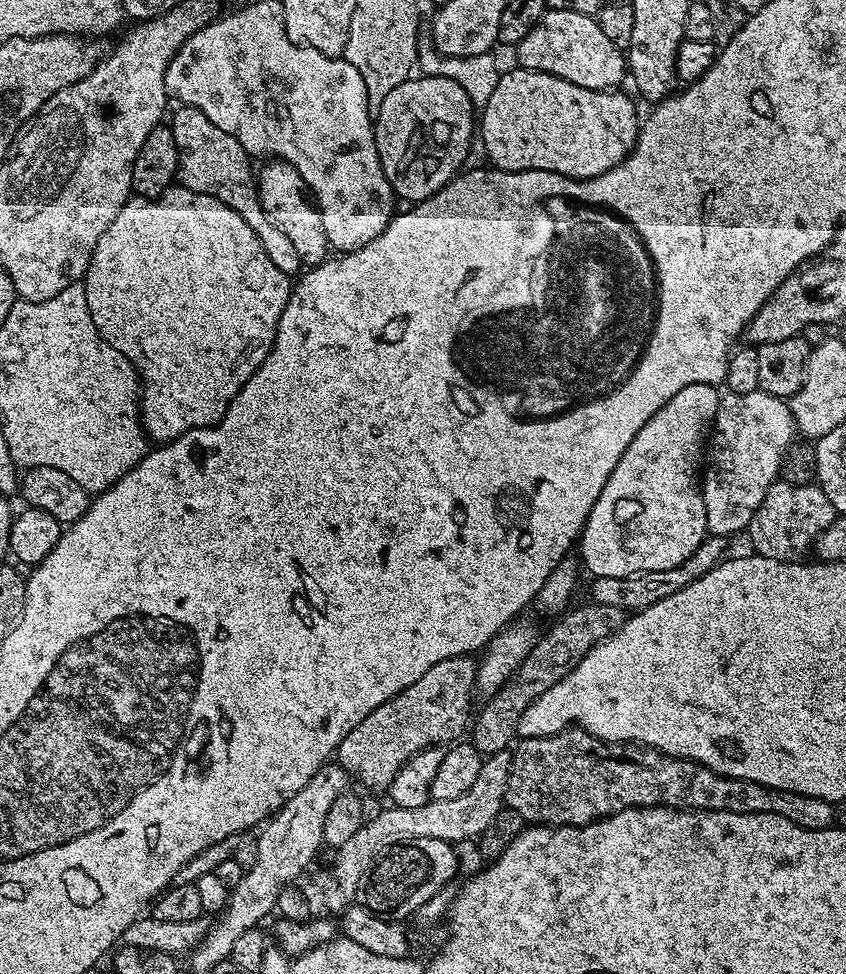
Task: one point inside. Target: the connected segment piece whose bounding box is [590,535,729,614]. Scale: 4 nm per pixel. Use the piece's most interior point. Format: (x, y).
(632, 594)

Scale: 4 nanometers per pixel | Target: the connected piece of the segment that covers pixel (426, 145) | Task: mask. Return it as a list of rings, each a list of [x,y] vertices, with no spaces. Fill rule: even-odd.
[[[416,74],[402,82],[402,86],[394,86],[394,90],[382,98],[382,106],[374,112],[374,127],[378,158],[393,193],[399,199],[401,196],[408,200],[404,202],[419,202],[443,188],[468,164],[468,153],[474,143],[474,109],[466,90],[462,90],[458,82],[441,76]]]

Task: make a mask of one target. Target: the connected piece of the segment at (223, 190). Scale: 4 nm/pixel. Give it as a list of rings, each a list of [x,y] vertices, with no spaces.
[[[180,106],[177,109],[172,120],[170,116],[170,127],[174,134],[174,146],[178,146],[179,183],[198,194],[218,198],[218,202],[242,214],[242,222],[246,222],[246,226],[250,226],[250,230],[258,234],[270,262],[274,262],[274,266],[278,266],[282,274],[290,278],[295,277],[302,268],[298,249],[290,243],[289,236],[282,234],[282,230],[274,226],[270,214],[266,214],[266,210],[262,208],[260,195],[256,189],[258,176],[254,168],[252,172],[253,161],[248,151],[240,145],[238,138],[226,134],[226,130],[218,130],[218,126],[214,126],[214,122],[210,122],[210,118],[202,114],[202,110],[187,106]]]

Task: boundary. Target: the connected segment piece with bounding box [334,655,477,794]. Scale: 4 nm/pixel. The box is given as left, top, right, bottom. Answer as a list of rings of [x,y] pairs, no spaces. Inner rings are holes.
[[[471,655],[455,656],[438,662],[414,686],[402,690],[394,698],[382,702],[374,714],[366,714],[346,738],[336,747],[335,763],[347,770],[349,777],[360,784],[369,784],[371,791],[383,793],[393,782],[394,774],[418,750],[430,746],[451,745],[469,731],[472,708],[472,692],[476,687],[477,661]]]

